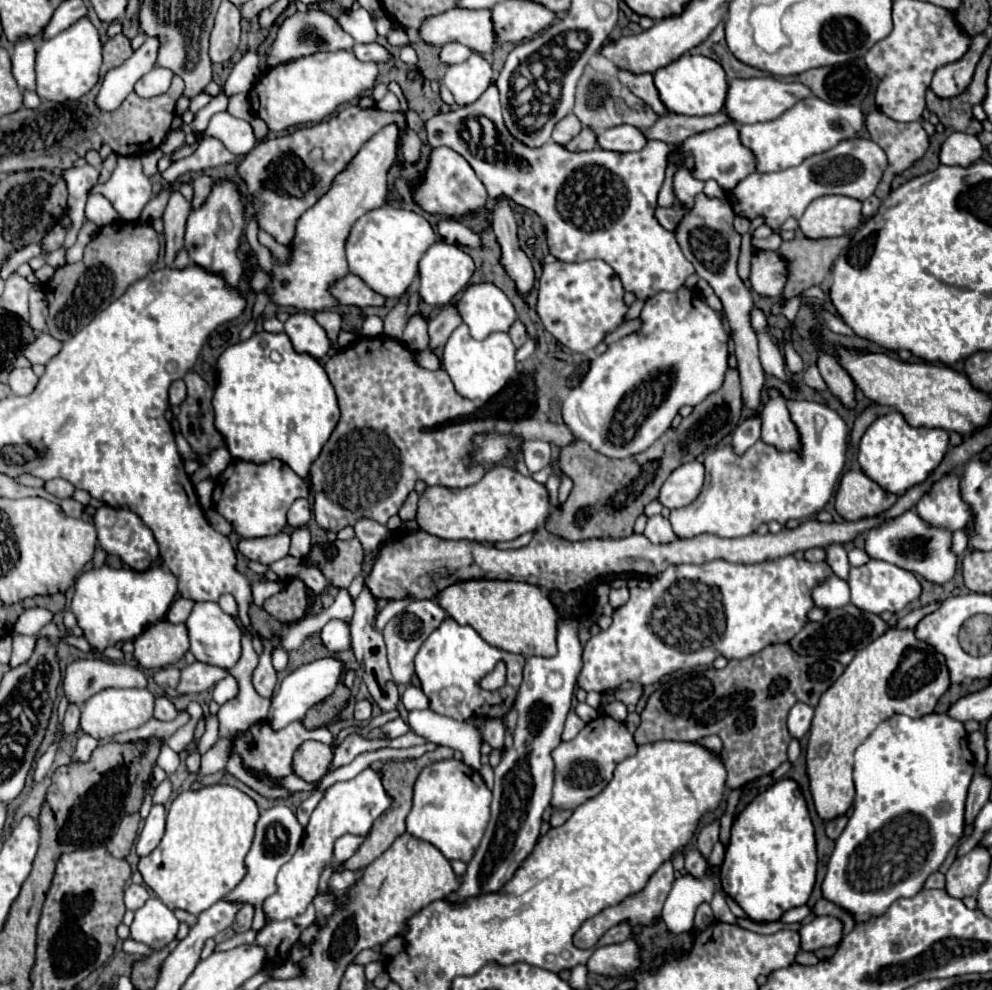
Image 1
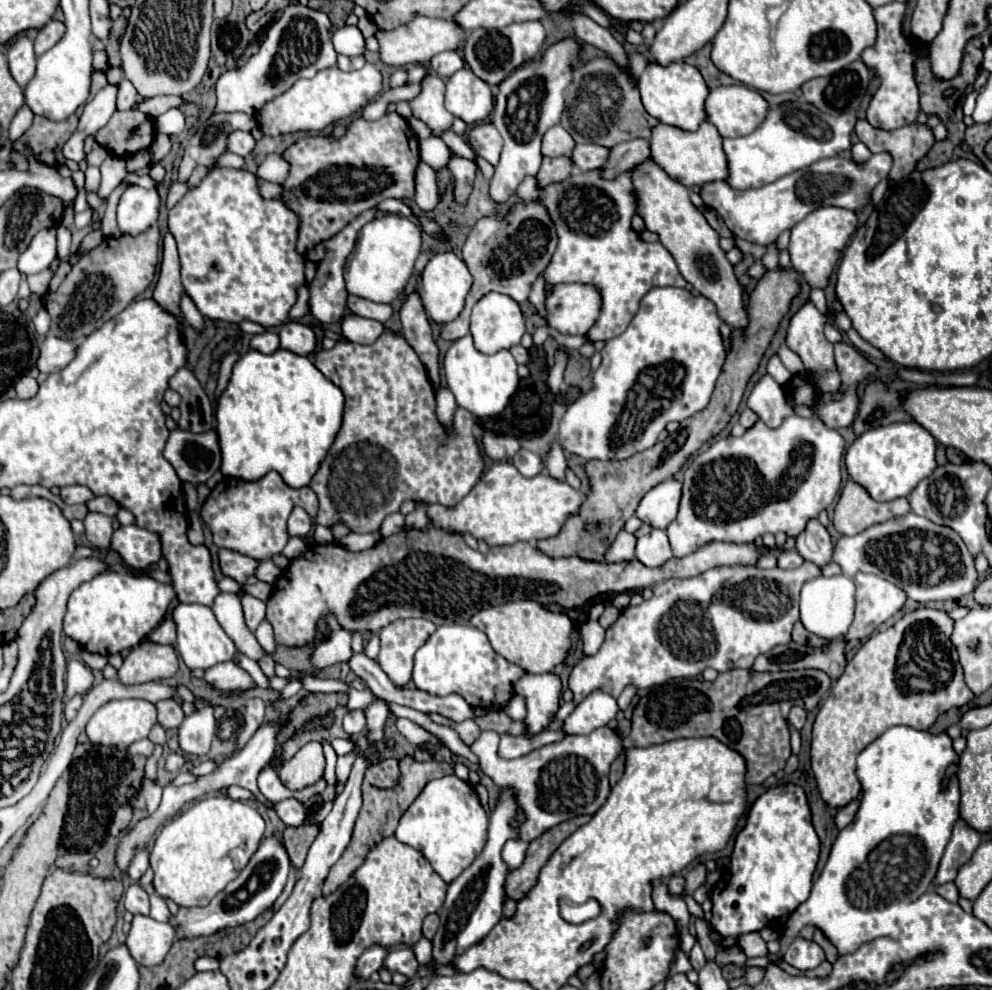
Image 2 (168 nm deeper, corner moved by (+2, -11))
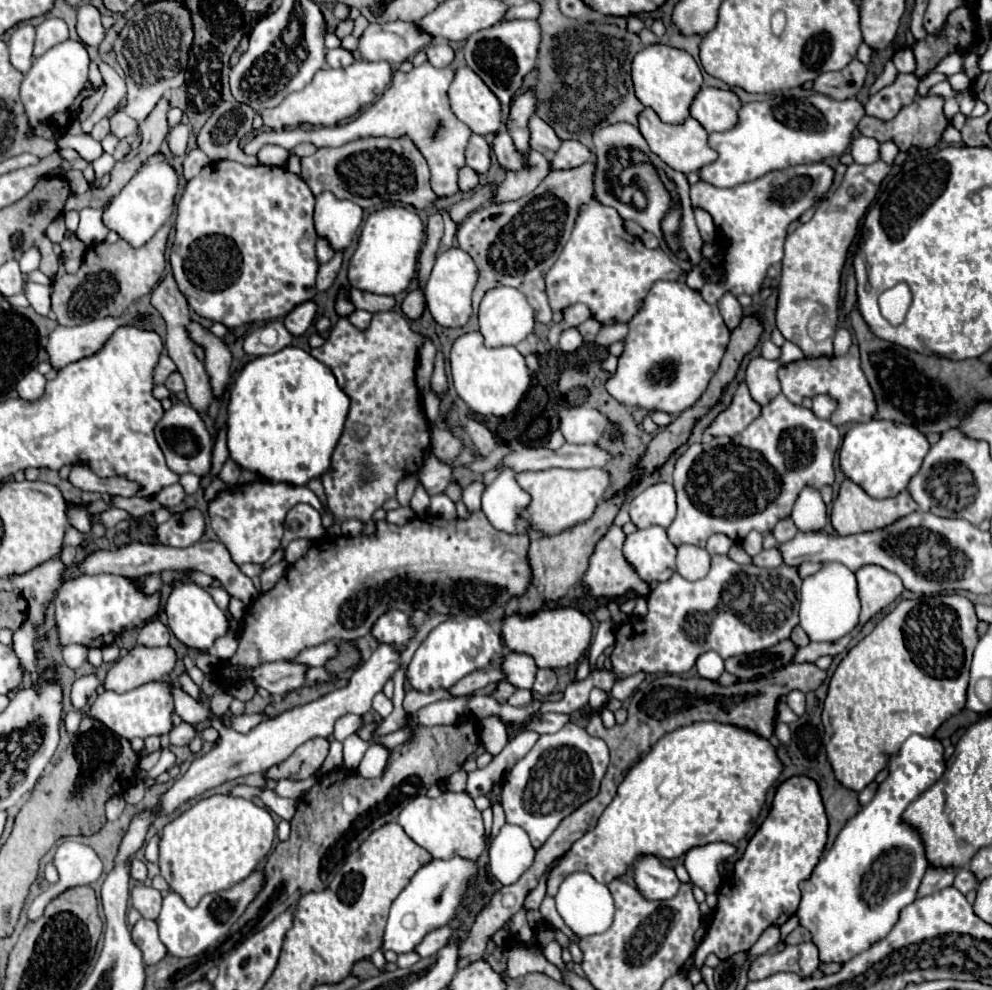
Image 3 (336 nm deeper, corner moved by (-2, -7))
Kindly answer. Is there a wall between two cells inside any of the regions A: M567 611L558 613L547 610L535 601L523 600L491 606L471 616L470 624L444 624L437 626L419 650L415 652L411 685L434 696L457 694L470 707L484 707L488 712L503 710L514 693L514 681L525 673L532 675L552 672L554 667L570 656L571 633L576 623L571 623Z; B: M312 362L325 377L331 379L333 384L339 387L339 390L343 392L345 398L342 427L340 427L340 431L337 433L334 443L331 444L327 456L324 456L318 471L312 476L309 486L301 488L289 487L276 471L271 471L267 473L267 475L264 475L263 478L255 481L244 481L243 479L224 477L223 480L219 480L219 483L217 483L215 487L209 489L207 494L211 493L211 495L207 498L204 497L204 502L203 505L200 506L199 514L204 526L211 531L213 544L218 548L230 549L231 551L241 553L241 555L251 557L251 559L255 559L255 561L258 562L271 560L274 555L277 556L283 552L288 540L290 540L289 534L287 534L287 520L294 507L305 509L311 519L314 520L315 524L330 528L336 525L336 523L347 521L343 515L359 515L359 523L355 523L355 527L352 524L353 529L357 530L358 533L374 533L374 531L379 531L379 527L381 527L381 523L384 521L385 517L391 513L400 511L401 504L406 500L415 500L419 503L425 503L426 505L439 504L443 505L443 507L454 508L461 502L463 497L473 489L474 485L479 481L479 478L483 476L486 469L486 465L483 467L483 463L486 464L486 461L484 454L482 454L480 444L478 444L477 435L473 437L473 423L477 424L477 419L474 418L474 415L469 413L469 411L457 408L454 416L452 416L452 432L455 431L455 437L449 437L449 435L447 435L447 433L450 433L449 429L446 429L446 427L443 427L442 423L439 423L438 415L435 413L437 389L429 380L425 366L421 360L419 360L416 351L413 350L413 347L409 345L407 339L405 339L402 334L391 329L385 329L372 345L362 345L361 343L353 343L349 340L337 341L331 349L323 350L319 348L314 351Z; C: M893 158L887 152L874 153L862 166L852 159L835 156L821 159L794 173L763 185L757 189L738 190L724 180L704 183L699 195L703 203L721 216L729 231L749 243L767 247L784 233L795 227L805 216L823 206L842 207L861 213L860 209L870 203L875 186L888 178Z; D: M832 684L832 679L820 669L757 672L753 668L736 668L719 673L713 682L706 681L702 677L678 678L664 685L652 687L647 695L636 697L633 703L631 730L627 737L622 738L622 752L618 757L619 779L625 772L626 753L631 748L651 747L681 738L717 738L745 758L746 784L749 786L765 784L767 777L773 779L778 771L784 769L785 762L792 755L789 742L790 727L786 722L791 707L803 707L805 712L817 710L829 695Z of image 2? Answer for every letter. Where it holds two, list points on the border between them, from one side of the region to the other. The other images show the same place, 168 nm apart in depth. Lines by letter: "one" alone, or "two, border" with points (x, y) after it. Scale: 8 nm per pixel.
A: two, border (469, 624), (476, 626), (488, 638), (490, 645), (495, 651), (526, 671)
B: two, border (309, 486), (318, 501), (314, 520)
C: one
D: one

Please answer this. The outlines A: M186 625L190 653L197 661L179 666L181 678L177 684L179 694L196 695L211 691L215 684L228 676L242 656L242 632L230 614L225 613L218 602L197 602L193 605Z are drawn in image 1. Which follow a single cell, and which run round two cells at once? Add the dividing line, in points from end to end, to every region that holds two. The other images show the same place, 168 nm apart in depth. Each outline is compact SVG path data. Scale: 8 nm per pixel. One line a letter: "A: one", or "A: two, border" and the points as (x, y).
A: two, border (197, 661), (216, 665), (228, 671)

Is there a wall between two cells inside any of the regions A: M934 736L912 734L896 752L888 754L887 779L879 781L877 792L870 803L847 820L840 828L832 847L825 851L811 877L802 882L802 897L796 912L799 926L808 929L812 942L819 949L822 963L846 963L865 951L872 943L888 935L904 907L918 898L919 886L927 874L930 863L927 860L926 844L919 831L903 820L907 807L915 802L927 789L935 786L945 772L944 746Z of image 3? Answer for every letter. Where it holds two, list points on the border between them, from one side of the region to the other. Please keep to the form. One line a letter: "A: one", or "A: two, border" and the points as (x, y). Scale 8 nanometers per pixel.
A: one

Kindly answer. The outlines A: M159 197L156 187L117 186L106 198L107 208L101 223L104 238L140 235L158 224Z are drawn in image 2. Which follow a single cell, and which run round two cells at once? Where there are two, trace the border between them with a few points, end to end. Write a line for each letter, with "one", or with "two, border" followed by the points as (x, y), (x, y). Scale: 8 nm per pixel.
A: two, border (126, 186), (120, 194), (115, 208), (116, 224), (122, 234)

